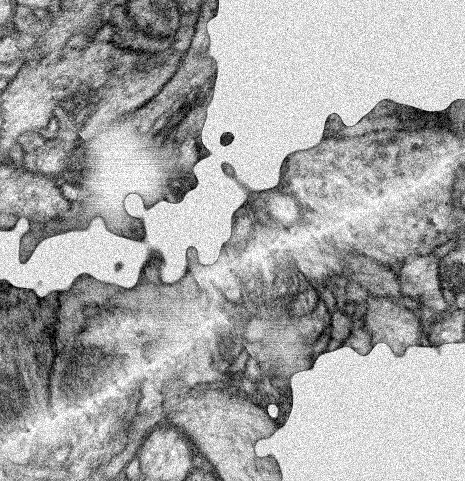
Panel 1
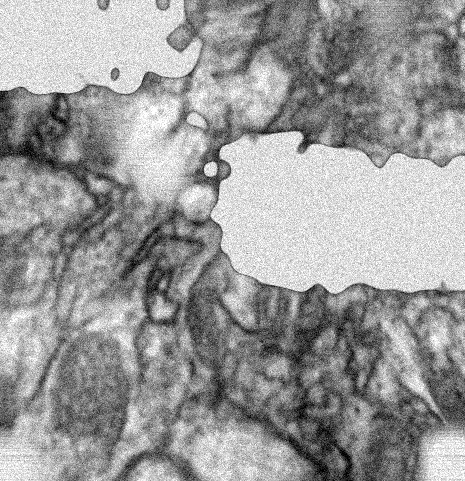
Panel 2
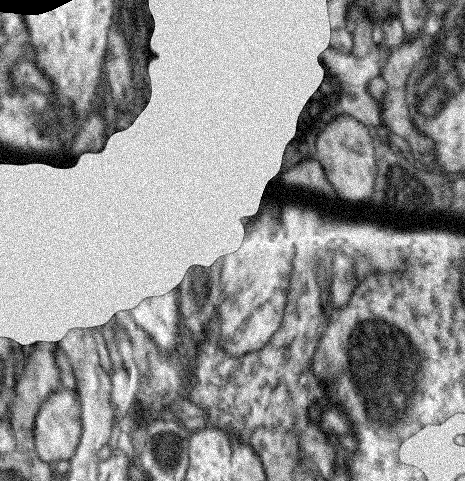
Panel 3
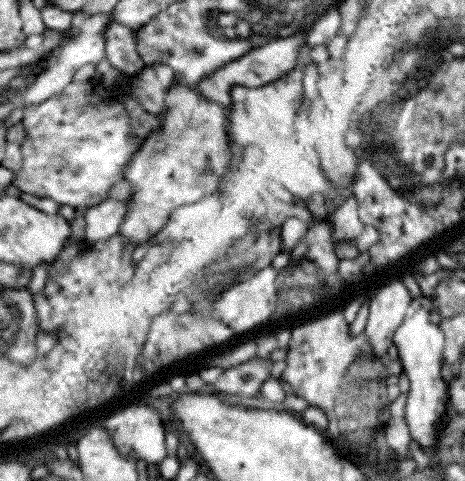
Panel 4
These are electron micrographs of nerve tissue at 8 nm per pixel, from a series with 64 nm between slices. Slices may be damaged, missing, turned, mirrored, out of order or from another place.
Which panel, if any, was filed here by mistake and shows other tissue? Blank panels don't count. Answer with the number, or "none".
3

